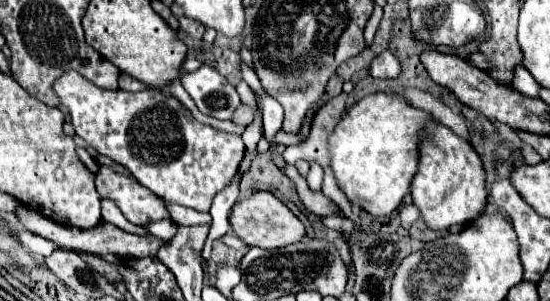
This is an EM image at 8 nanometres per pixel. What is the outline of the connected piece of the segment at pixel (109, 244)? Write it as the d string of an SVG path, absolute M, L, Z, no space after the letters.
M19 206L17 208L17 216L21 220L21 224L31 230L33 234L39 234L47 240L53 240L59 248L63 250L85 250L91 254L101 254L101 256L115 256L115 258L145 258L145 256L157 256L161 246L167 246L167 240L161 240L153 234L145 234L145 236L137 236L137 234L129 234L109 222L101 222L95 228L89 230L81 230L81 228L71 228L71 226L61 226L49 218L45 218L43 214L39 214L37 210L31 210L29 206Z

